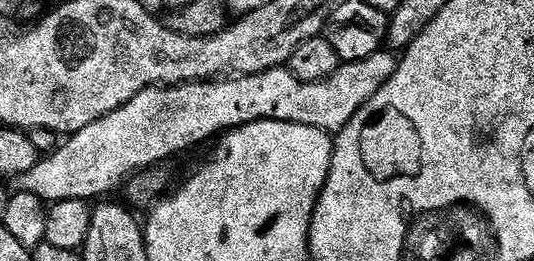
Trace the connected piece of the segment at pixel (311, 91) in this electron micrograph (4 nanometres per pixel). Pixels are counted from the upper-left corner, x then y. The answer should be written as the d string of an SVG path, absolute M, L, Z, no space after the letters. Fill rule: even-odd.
M382 50L371 54L371 58L343 62L331 74L322 80L307 82L295 78L295 74L288 67L272 68L259 74L238 76L236 78L218 78L215 80L193 80L190 84L171 84L168 86L154 86L145 88L131 102L119 106L111 114L91 122L91 126L83 126L83 130L72 133L49 155L42 155L37 164L27 174L16 177L18 189L27 194L37 195L44 202L58 200L84 200L86 202L105 198L112 188L120 189L129 177L145 171L146 168L164 165L165 160L201 144L204 140L212 141L235 128L242 128L245 124L260 120L282 120L292 124L302 124L318 128L330 134L342 132L355 118L355 114L389 81L391 74L395 74L398 57L392 51Z

